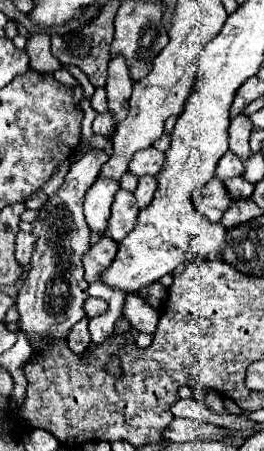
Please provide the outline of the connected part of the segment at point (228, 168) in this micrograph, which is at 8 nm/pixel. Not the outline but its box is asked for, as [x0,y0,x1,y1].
[215,152,243,180]

